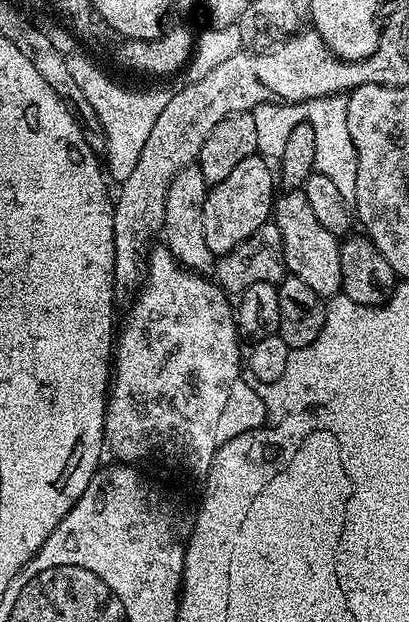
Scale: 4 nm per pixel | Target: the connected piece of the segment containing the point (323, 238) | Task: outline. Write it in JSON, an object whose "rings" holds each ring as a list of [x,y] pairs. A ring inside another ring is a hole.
{"rings":[[[285,191],[276,198],[272,220],[279,227],[279,235],[283,235],[285,268],[292,276],[303,279],[311,291],[319,296],[332,299],[342,292],[341,276],[341,241],[315,216],[311,203],[307,203],[307,195],[303,191]]]}

